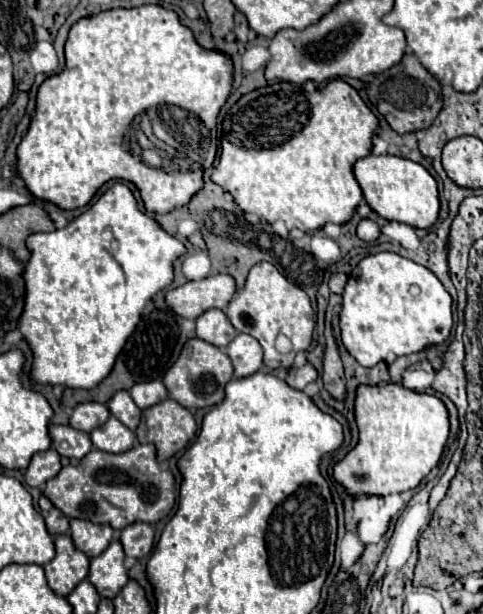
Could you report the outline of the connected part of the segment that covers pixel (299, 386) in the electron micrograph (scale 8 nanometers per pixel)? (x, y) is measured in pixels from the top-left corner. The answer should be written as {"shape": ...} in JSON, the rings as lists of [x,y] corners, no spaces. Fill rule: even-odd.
{"shape":[[[305,364],[301,368],[289,368],[289,372],[285,376],[285,382],[295,390],[303,390],[315,378],[317,378],[317,370],[311,364]]]}

